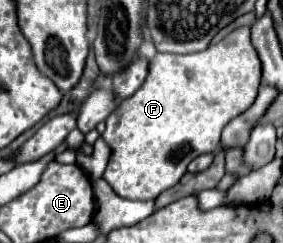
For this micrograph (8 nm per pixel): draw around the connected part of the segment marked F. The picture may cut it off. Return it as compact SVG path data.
M241 26L237 30L233 30L231 34L227 34L221 42L217 44L211 44L207 50L203 52L195 52L195 54L157 54L151 62L149 62L149 76L145 80L145 84L129 98L121 100L121 104L113 110L113 114L107 118L107 130L103 132L103 140L105 144L109 144L111 148L111 156L109 156L109 164L107 164L107 170L103 174L103 178L109 182L109 186L123 198L129 198L129 200L153 200L157 198L163 190L175 186L181 176L187 172L187 164L197 158L199 154L203 152L215 152L219 142L221 142L221 132L223 128L229 124L231 118L239 116L241 112L245 112L257 98L257 90L259 90L259 78L261 78L261 62L257 58L257 52L253 50L251 46L251 40L249 40L249 26Z

